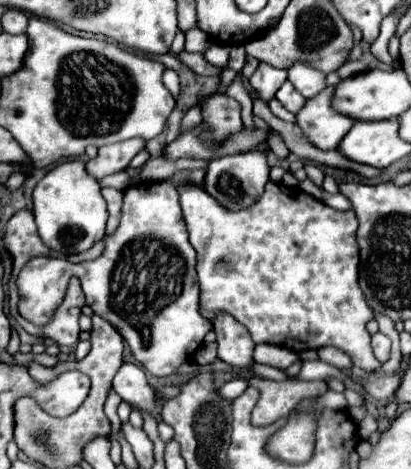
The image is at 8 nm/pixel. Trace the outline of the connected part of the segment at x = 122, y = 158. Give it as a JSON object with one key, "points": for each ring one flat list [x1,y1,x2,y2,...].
{"points":[[129,139,123,143,111,143,105,147,99,147,99,155,95,159,87,161,87,171,101,179,119,171,125,171,131,163,131,159,145,147,143,139]]}

